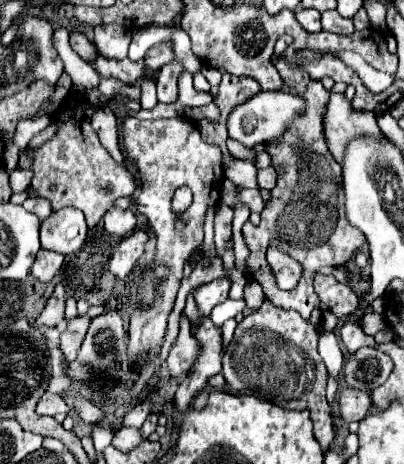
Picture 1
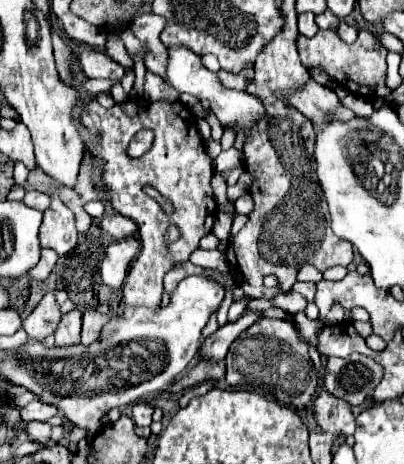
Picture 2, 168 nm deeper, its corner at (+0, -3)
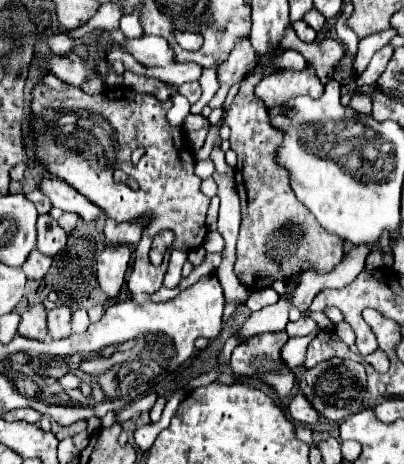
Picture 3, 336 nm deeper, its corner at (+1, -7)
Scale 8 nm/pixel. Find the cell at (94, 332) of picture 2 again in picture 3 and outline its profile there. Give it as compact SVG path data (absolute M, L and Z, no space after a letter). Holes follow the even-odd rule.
M75 310L75 312L73 312L71 326L73 326L73 332L75 332L75 334L83 334L83 332L87 332L89 324L91 324L91 320L89 320L89 316L87 316L85 310Z

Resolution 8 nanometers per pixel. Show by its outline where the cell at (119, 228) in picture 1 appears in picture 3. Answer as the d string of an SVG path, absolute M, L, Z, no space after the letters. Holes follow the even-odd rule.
M107 218L105 222L105 238L109 244L127 244L127 246L135 246L141 240L141 232L143 226L139 222L115 222L111 218Z

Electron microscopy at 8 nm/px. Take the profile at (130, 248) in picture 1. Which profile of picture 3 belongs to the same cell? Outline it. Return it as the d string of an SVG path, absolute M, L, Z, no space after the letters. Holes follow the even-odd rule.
M107 246L101 254L99 254L99 264L97 264L97 280L101 290L109 296L115 298L123 286L125 280L125 272L129 266L129 258L131 258L131 250L129 246Z

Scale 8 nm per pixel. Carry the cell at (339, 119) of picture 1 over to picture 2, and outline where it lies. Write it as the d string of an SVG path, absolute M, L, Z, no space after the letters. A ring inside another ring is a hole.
M314 80L304 84L304 88L292 90L288 94L288 104L292 104L298 112L310 118L318 130L332 118L338 118L338 120L354 118L354 112L344 108L338 96L328 86L322 86Z

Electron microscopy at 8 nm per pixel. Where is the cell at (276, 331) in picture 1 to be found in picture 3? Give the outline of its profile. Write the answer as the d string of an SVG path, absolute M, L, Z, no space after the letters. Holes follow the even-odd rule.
M267 332L267 334L257 334L251 340L239 344L233 350L231 356L231 370L237 378L257 378L261 382L265 382L267 386L271 386L279 398L287 398L293 394L293 388L297 386L297 376L295 372L283 362L281 358L281 348L287 342L287 332Z

